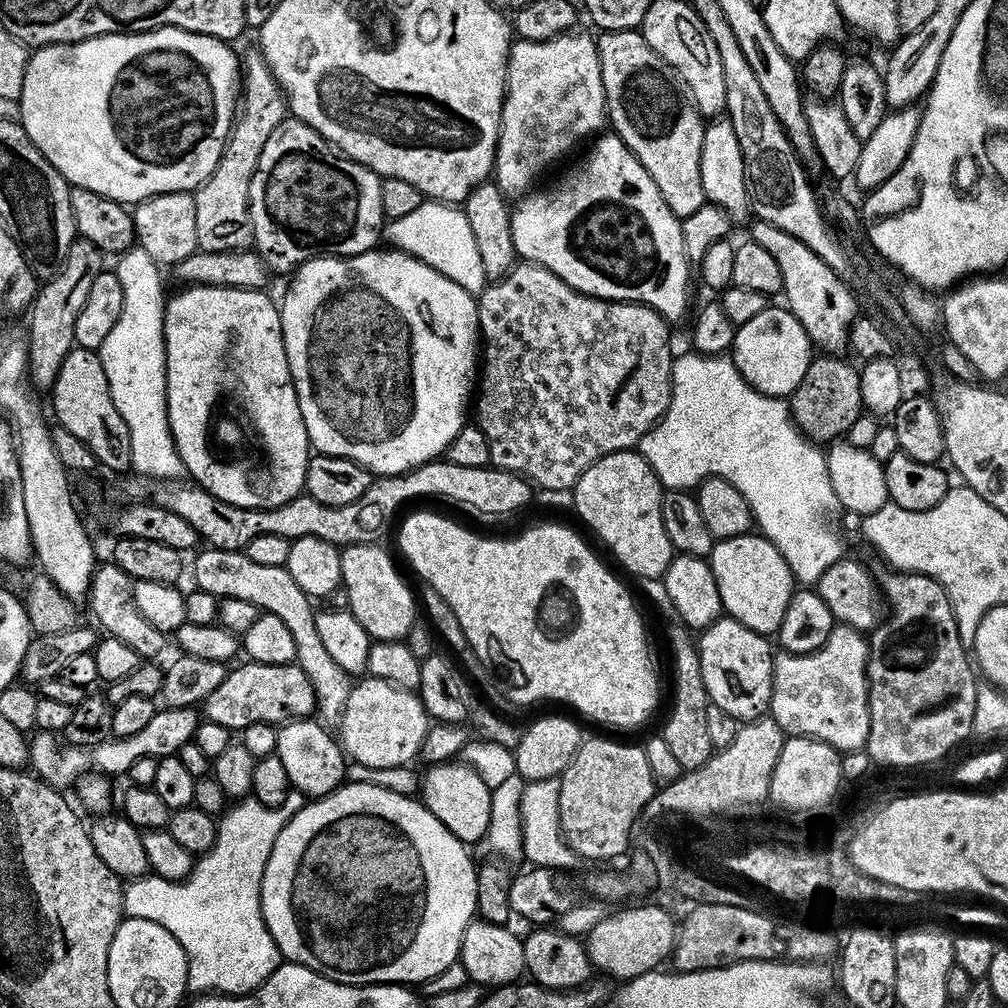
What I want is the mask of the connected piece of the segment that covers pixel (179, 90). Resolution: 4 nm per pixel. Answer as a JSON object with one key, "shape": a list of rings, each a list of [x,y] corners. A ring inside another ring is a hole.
{"shape":[[[153,28],[151,32],[115,32],[113,36],[95,36],[89,40],[80,40],[76,44],[46,44],[37,47],[35,51],[29,55],[28,64],[25,66],[25,80],[22,82],[22,90],[18,101],[20,107],[19,123],[23,124],[26,134],[34,142],[34,146],[41,154],[52,163],[58,171],[63,174],[69,185],[77,188],[85,188],[94,194],[102,194],[111,200],[119,200],[125,206],[135,206],[142,200],[147,200],[149,196],[157,196],[158,194],[166,194],[167,192],[192,192],[205,184],[214,174],[214,166],[218,166],[218,162],[222,158],[222,150],[228,145],[228,134],[232,130],[232,125],[238,115],[238,97],[242,92],[242,64],[232,53],[233,45],[231,43],[219,40],[213,36],[203,36],[197,32],[187,32],[181,28]]]}

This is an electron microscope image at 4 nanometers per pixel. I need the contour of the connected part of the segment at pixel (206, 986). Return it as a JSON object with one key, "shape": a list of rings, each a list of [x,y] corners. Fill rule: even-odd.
{"shape":[[[251,798],[241,799],[239,802],[233,803],[231,807],[219,817],[214,846],[210,851],[203,853],[203,855],[193,863],[192,872],[188,875],[187,880],[167,880],[155,874],[145,874],[124,884],[125,913],[127,913],[128,916],[137,916],[138,918],[146,918],[152,922],[160,923],[163,927],[168,928],[169,931],[172,932],[174,938],[181,943],[182,949],[184,949],[188,955],[187,991],[189,993],[246,996],[249,992],[259,988],[266,978],[270,978],[270,974],[274,974],[274,970],[282,963],[282,957],[278,950],[278,946],[274,942],[270,930],[266,930],[266,922],[262,918],[262,910],[260,909],[260,883],[262,882],[262,874],[266,870],[266,862],[270,858],[270,850],[274,850],[274,842],[278,838],[282,826],[286,826],[286,822],[292,816],[293,811],[294,804],[291,799],[282,802],[282,806],[278,806],[277,808],[267,808],[266,806],[262,806],[262,802],[258,802]]]}

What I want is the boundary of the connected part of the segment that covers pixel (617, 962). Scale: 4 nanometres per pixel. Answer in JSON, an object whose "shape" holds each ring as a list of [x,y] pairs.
{"shape":[[[640,904],[621,912],[609,911],[587,934],[588,957],[597,973],[605,972],[600,974],[613,976],[616,982],[633,980],[638,974],[657,971],[663,965],[660,963],[671,957],[672,949],[676,947],[677,931],[677,917],[672,917],[656,904]]]}

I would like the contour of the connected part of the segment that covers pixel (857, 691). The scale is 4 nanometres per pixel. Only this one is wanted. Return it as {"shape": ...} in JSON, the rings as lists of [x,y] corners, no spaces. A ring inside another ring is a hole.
{"shape":[[[837,623],[830,638],[810,654],[775,653],[770,715],[788,736],[809,736],[845,754],[863,749],[870,734],[868,642],[865,633]]]}

